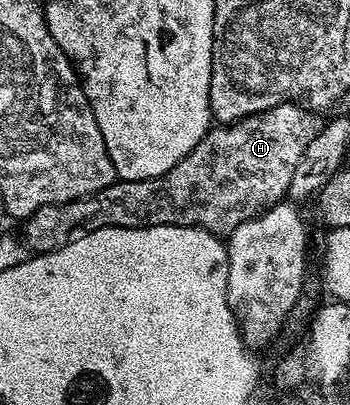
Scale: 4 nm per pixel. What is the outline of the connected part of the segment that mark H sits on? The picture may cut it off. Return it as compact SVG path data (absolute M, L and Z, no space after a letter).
M291 101L289 103L281 103L267 111L262 111L258 115L248 115L236 123L211 126L206 136L196 145L196 149L192 149L192 153L188 153L188 157L184 157L176 165L172 165L172 169L168 169L168 173L164 173L160 177L152 177L144 181L128 181L127 179L122 179L121 181L115 181L112 186L105 187L104 190L96 192L95 195L36 209L36 213L32 213L30 218L25 220L24 227L26 227L26 235L24 234L24 242L30 248L31 252L34 253L59 251L60 249L64 249L64 245L72 245L72 241L76 241L96 229L104 229L105 227L155 227L156 225L202 227L206 231L211 231L213 235L229 237L236 229L236 225L240 225L244 221L256 217L260 212L272 206L272 204L281 203L289 196L290 186L292 185L292 173L296 173L296 165L299 163L300 157L304 157L304 149L308 149L308 141L312 141L312 137L316 137L316 133L320 133L323 122L324 119L321 114L311 113L305 106Z

